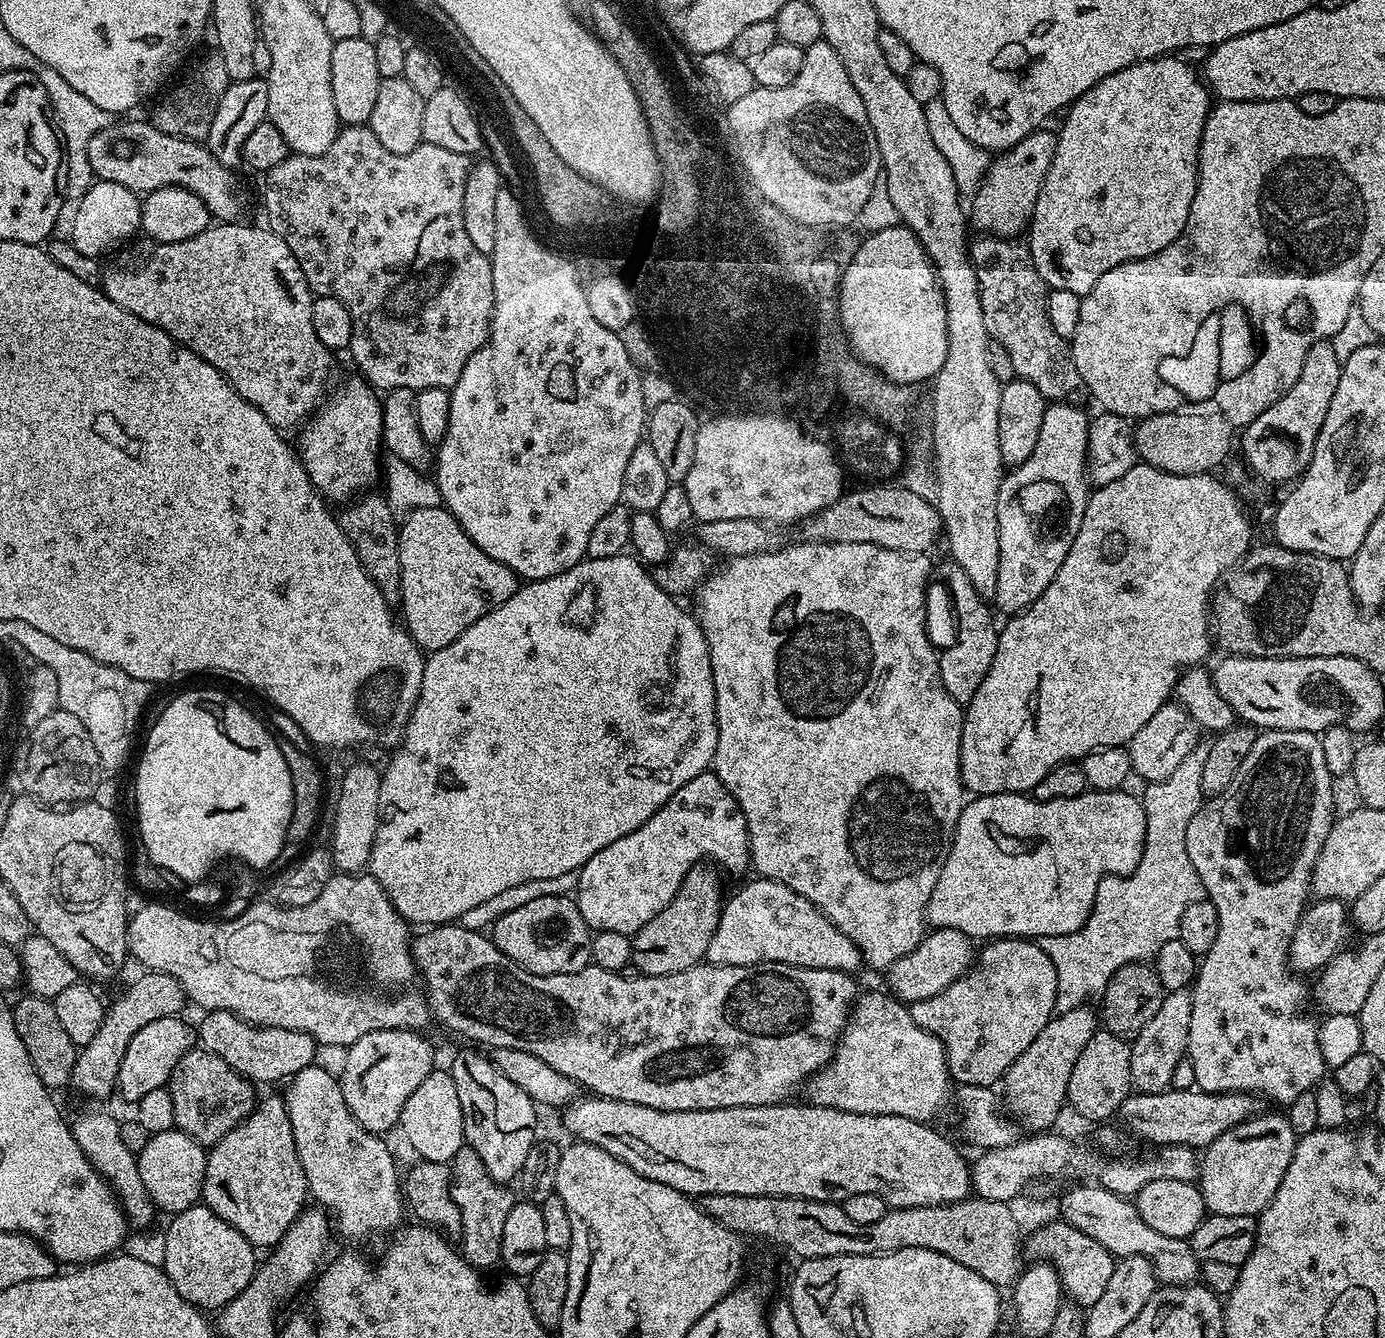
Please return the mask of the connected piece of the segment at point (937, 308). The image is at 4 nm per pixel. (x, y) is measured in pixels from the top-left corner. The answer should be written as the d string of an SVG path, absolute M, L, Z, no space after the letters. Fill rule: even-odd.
M897 226L878 230L861 239L853 260L846 266L840 280L838 315L844 319L848 332L852 332L856 348L860 348L872 364L884 368L888 376L896 376L896 380L915 380L919 386L923 385L926 380L931 381L938 370L942 370L942 362L946 362L948 335L944 292L936 281L932 259L909 228Z

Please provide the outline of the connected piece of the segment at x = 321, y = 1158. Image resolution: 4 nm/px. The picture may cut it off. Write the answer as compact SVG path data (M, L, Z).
M303 1068L297 1076L287 1081L288 1089L282 1092L284 1105L294 1130L294 1146L298 1150L298 1162L306 1174L311 1199L334 1217L334 1228L348 1240L364 1240L367 1236L380 1236L401 1227L400 1219L406 1216L406 1201L402 1195L400 1173L391 1150L381 1135L366 1131L355 1120L346 1104L341 1081L324 1068Z

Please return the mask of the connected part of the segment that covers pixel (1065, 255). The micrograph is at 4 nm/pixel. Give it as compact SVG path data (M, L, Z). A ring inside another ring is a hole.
M1176 54L1156 56L1153 60L1137 60L1126 66L1126 70L1118 70L1118 74L1110 74L1102 78L1086 94L1082 94L1073 104L1068 105L1063 113L1064 125L1056 136L1054 158L1050 162L1050 170L1044 179L1042 190L1038 194L1038 202L1032 211L1032 222L1026 229L1026 246L1034 258L1034 266L1049 289L1070 290L1070 294L1078 294L1082 298L1090 290L1094 290L1094 282L1106 274L1106 270L1114 270L1114 266L1122 266L1131 260L1141 260L1147 256L1158 254L1158 250L1166 250L1174 238L1182 234L1186 226L1186 218L1190 214L1190 206L1196 193L1198 178L1198 162L1200 161L1200 139L1208 117L1214 107L1213 97L1204 83L1201 73L1196 72Z

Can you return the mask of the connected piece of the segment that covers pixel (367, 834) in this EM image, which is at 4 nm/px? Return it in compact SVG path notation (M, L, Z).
M364 760L358 761L357 764L349 763L344 769L342 794L338 798L338 814L336 821L330 825L332 863L341 873L359 873L368 863L374 846L374 834L380 825L378 790L381 775L379 767L376 769L374 765L367 764Z

